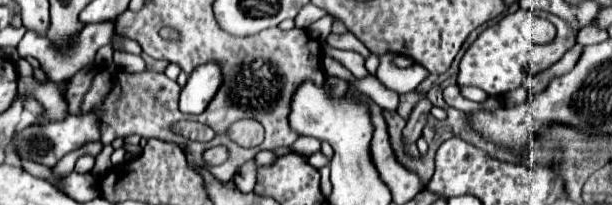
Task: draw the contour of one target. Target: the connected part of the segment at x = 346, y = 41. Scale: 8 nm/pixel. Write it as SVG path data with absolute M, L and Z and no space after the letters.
M347 31L347 33L341 33L341 35L335 35L335 33L331 33L329 37L327 37L327 43L332 47L338 49L347 49L347 51L357 51L359 55L363 55L363 57L369 57L369 49L351 33L351 31Z

